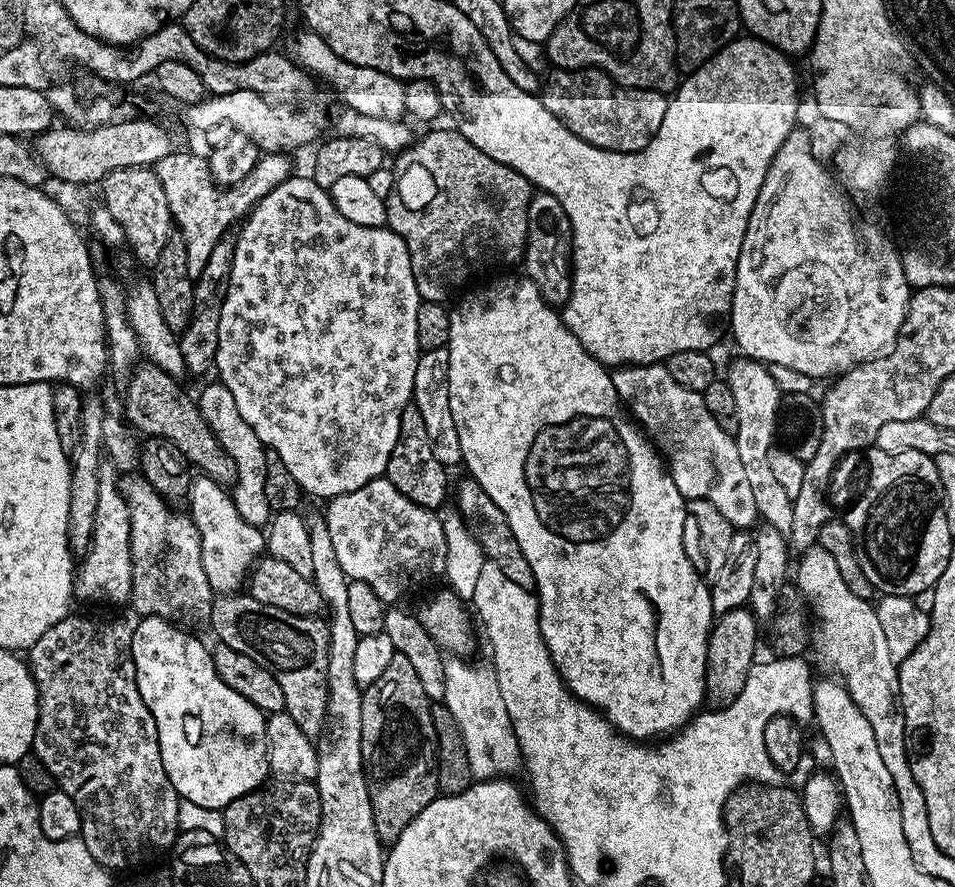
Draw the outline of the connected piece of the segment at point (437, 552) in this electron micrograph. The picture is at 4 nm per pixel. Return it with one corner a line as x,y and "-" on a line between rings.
388,479
371,480
358,490
333,496
327,501
326,508
328,512
323,513
323,518
328,523
330,539
334,541
334,555
338,558
338,566
342,566
349,581
366,582
366,586
370,586
370,590
374,590
374,594
378,594
385,605
395,605
407,592
422,587
435,576
443,577
446,537
441,517
431,508
423,508
410,502
410,498
399,492

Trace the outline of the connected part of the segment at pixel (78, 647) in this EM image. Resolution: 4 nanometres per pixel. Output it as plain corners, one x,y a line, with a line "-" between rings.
70,614
62,622
50,626
32,648
27,649
26,663
32,670
32,677
36,679
38,690
38,718
36,719
36,733
32,743
32,752
44,764
44,768
56,779
59,791
70,794
74,798
74,806
80,811
79,839
86,842
86,850
94,854
94,858
103,868
128,868
131,864
140,864
147,856
156,856
159,852
167,853
176,843
178,829
178,806
180,797
177,796
166,770
162,766
162,754
158,746
158,730
146,702
142,702
142,694
138,690
136,681
136,667
132,657
132,628
124,625
120,620
91,620
88,616

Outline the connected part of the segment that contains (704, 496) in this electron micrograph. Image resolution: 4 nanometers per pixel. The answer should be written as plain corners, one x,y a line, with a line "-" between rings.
663,363
626,364
617,367
612,372
612,381
614,390
626,405
627,411
634,417
635,423
651,437
655,447
662,453
668,473
674,478
674,486
678,486
685,501
714,502
718,511
732,523
733,529
751,529
757,523
758,517
754,506
754,493
750,491
746,470
742,470
742,458
738,458
738,446
734,437
726,434
726,430
722,430
722,426
712,417
710,410
706,410
703,395
694,390
686,390
686,386
678,386
678,382
670,378

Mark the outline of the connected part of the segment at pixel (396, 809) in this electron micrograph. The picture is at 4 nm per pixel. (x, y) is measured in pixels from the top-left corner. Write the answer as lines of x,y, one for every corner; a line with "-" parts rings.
397,651
394,654
394,658
390,658
390,666
386,666
386,670
382,670
382,675
373,684
369,684
363,689
362,762
364,763
364,774
368,782
370,806
374,814
374,830
378,834
381,845
391,846
400,837
402,830
406,830
406,826
410,826
410,822
414,818
418,818
418,814
422,814
422,810
426,810
426,806
430,806
430,802
435,800
440,792
440,783
438,782
438,774
436,773
436,735
434,734
434,722
432,721
432,705
433,701
429,700
426,690
422,690
422,682
418,678
417,672
414,671
414,666
401,652

